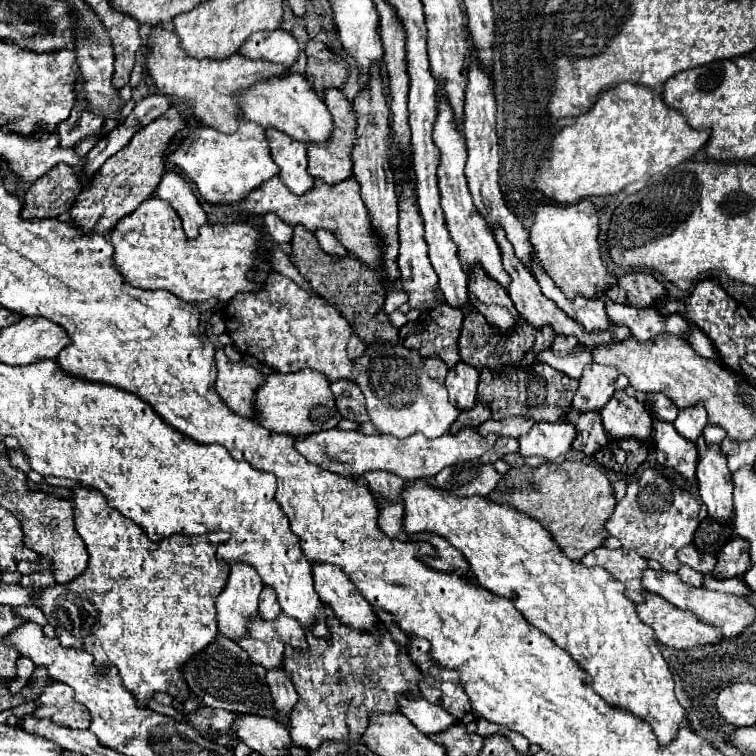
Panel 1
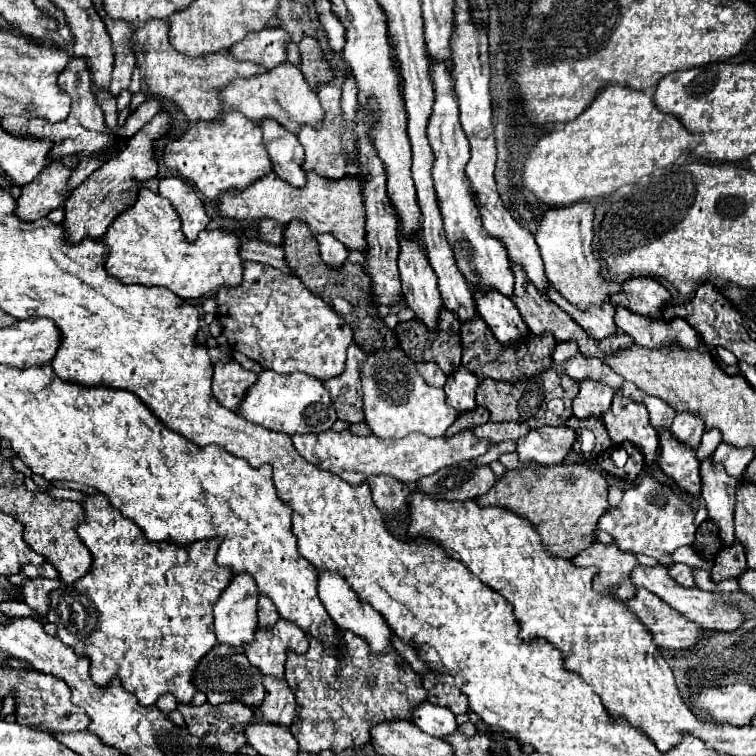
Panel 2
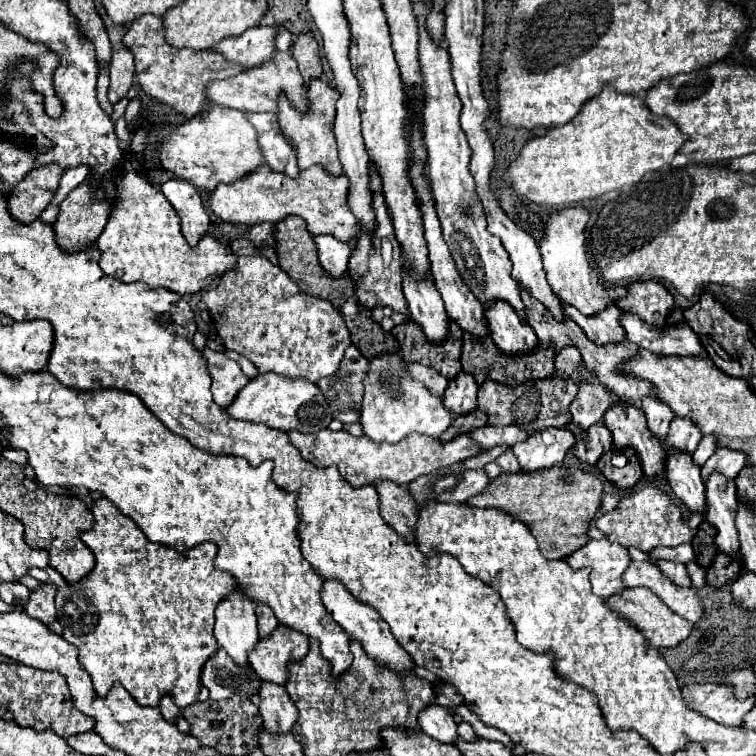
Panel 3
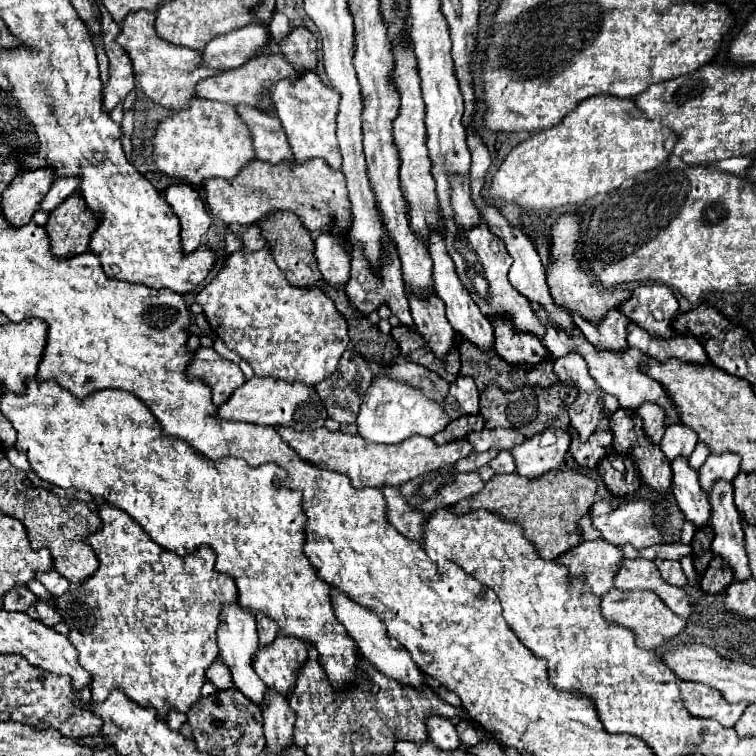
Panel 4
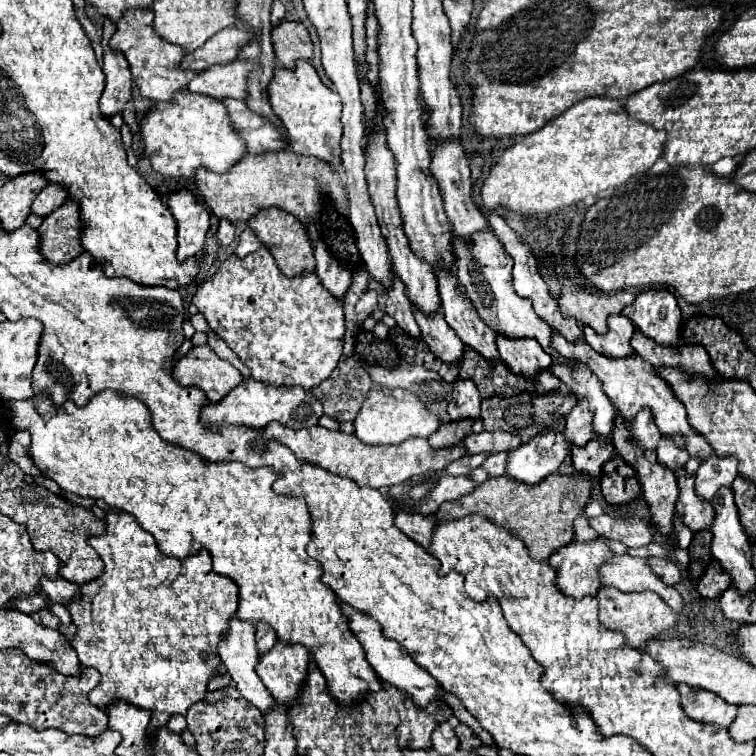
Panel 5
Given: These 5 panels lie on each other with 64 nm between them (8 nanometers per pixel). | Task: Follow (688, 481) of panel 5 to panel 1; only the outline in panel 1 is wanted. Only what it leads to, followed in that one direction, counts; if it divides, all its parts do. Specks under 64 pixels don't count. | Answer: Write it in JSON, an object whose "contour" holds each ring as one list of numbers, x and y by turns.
{"contour":[[652,414,652,436,654,436,654,452,660,466,672,466,678,470,686,480,696,482,694,470,696,470,696,444,682,438,674,424,662,422]]}

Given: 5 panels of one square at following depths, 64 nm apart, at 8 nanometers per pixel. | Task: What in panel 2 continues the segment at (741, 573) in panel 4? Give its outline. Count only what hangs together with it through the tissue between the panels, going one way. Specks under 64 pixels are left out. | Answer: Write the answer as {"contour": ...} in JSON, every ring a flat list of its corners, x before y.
{"contour":[[704,458,700,462,700,480,702,480,700,496,706,502,708,516,718,524,724,544,732,544,736,540,732,530,736,478,728,476,722,464,714,464,712,458]]}

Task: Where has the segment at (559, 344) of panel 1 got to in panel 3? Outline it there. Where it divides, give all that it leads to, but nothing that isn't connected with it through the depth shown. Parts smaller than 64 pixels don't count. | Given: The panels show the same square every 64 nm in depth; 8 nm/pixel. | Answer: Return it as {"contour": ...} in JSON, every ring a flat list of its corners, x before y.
{"contour":[[564,346,556,354,554,364,556,364,556,370,558,370,560,376,566,376,566,378,576,380,576,382,582,382,582,378,578,378,578,366,582,364,582,356,580,356,576,346]]}

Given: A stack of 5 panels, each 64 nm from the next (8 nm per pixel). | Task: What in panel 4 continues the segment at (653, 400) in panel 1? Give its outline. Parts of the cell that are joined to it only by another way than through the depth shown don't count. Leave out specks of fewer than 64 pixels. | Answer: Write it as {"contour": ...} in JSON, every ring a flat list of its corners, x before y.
{"contour":[[644,402,638,408,638,414,644,420,646,434,652,438,654,444,660,444,660,440,666,432,666,414,664,414,664,410,660,410,660,406,656,406,654,402]]}

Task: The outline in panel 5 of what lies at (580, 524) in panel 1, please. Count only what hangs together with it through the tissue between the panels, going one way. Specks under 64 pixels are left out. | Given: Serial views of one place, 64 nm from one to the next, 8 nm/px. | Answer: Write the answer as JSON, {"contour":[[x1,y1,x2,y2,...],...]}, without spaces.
{"contour":[[554,472,536,486,528,486,524,482,520,484,510,476,496,476,480,484,472,494,440,506,438,514,434,514,434,520,458,520,462,516,482,514,490,518,494,524,504,526,506,530,516,534,528,546,530,556,534,560,544,562,558,548,574,540,572,522,576,516,582,514,584,506,590,500,590,494,592,482,586,476,564,476]]}

